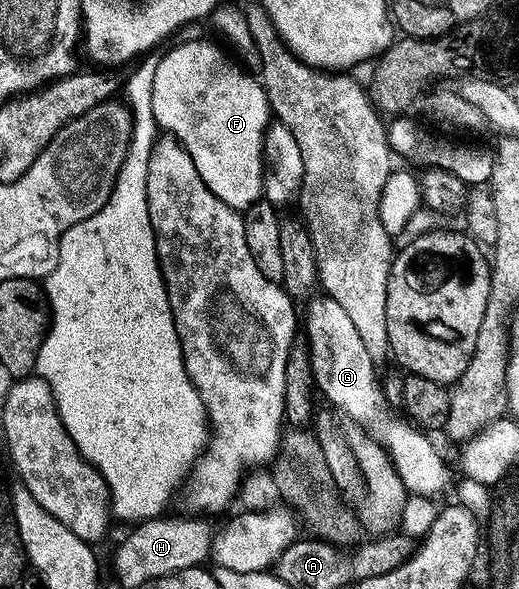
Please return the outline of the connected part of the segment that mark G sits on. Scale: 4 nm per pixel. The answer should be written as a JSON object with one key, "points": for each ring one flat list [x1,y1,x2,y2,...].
{"points":[[329,295,318,296,309,298,306,321,304,317,304,339,310,350,311,371,317,392,322,392,332,404,346,412,359,424,359,428,365,430,367,436,374,438,385,449,407,494,435,498,436,493,444,492,450,485,450,473,437,447,426,438,429,436,423,430,401,416,398,418,390,410,374,371,375,358,368,355,368,347,364,347,364,339,360,339,360,331,356,331,356,323,352,323,348,311]]}

